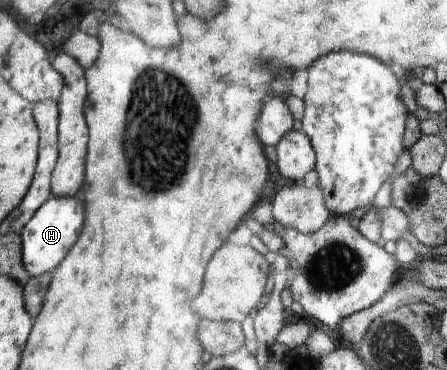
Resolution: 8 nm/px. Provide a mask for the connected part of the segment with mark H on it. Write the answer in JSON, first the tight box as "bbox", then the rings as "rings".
{"bbox":[20,197,85,276],"rings":[[[74,197],[48,198],[20,232],[23,262],[30,276],[40,276],[54,271],[74,242],[80,238],[85,219],[85,206]]]}

